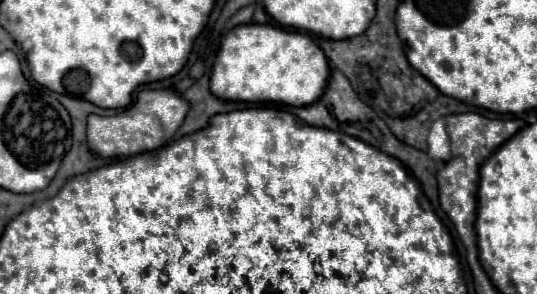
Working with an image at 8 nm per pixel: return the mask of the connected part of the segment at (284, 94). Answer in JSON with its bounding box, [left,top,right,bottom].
[210,24,330,106]

